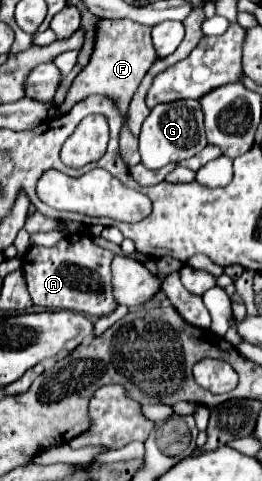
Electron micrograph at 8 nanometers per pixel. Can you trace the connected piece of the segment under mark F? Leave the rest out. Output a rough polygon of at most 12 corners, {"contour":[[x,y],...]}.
{"contour":[[97,21],[85,69],[71,83],[65,115],[91,93],[129,101],[159,57],[151,27]]}

